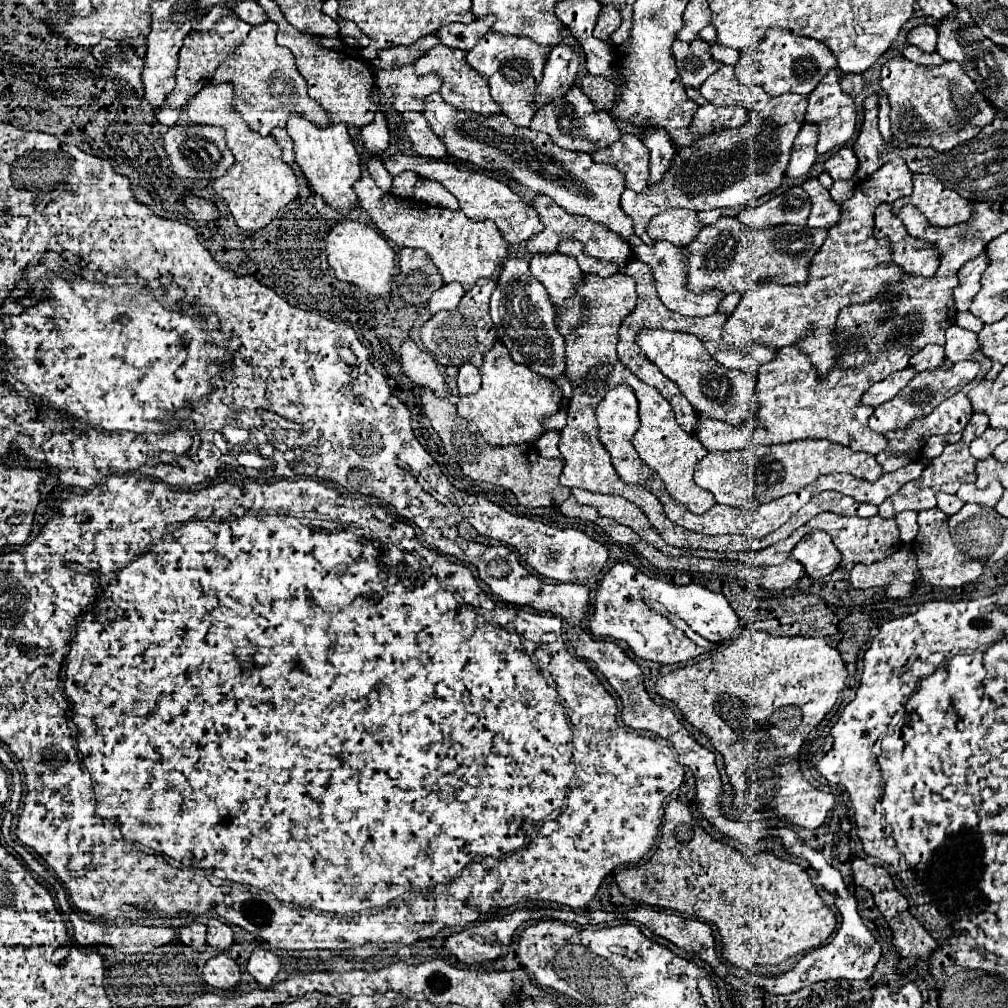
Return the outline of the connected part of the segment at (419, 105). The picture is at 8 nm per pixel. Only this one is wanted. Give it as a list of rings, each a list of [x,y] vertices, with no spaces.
[[[405,64],[393,70],[379,70],[375,84],[383,98],[395,106],[397,112],[423,112],[425,98],[441,88],[439,74],[417,76],[413,64]]]

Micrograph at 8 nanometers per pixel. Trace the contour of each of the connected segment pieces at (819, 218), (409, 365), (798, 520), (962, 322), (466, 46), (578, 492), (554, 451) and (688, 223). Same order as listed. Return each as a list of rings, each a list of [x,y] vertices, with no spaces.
[[[817,186],[817,192],[811,192],[813,212],[809,216],[809,228],[831,228],[841,220],[841,206],[835,204],[829,196],[829,190]]]
[[[407,340],[401,346],[401,368],[403,368],[403,374],[411,382],[415,382],[421,388],[433,390],[433,394],[437,394],[437,398],[451,396],[451,390],[445,384],[445,378],[437,366],[437,362],[427,352],[419,350],[413,340]]]
[[[821,492],[817,496],[811,498],[811,502],[807,506],[803,506],[787,524],[783,524],[779,530],[771,532],[769,536],[757,540],[755,550],[767,548],[783,538],[787,538],[793,530],[797,530],[799,526],[807,524],[813,516],[821,514],[821,512],[833,512],[833,514],[841,514],[841,516],[859,516],[859,518],[869,518],[877,514],[877,506],[873,504],[859,504],[849,496],[837,494],[837,492]]]
[[[959,312],[955,324],[961,328],[967,328],[967,330],[973,330],[973,332],[979,332],[983,328],[983,322],[979,318],[975,318],[971,312]]]
[[[485,16],[485,18],[477,18],[469,24],[451,24],[451,26],[443,26],[441,30],[437,30],[437,36],[441,38],[441,42],[445,46],[467,52],[491,30],[493,22],[495,22],[493,16]]]
[[[573,488],[571,490],[573,496],[577,498],[579,504],[589,504],[593,508],[597,508],[597,512],[601,516],[609,516],[613,518],[615,522],[623,524],[623,526],[629,526],[633,532],[637,532],[645,542],[649,542],[651,546],[655,546],[657,550],[661,550],[663,554],[669,554],[669,556],[687,556],[687,554],[693,554],[693,550],[687,550],[687,548],[673,548],[669,544],[665,544],[657,530],[649,524],[649,520],[645,518],[645,514],[635,506],[631,504],[629,500],[625,498],[619,498],[619,496],[605,496],[605,494],[593,494],[593,492],[587,492],[587,490],[581,490],[581,488]]]
[[[559,432],[543,434],[543,438],[539,438],[535,442],[535,446],[537,446],[537,450],[539,450],[539,454],[543,458],[557,458],[557,456],[561,456],[559,454]]]
[[[673,208],[669,212],[653,216],[647,226],[647,232],[653,240],[667,240],[675,246],[685,246],[699,234],[701,228],[703,226],[693,210]]]

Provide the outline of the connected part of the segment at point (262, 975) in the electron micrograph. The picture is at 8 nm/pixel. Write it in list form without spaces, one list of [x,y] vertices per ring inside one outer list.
[[[257,948],[249,962],[247,962],[247,972],[261,984],[261,986],[273,986],[273,980],[275,976],[279,974],[281,970],[281,964],[279,964],[279,958],[269,952],[269,950],[263,950],[263,948]]]

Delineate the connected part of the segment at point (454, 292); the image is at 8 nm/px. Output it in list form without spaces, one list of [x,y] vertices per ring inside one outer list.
[[[449,282],[449,284],[443,284],[443,286],[431,296],[431,300],[427,302],[427,306],[429,306],[431,314],[435,314],[435,312],[439,312],[439,310],[455,310],[457,304],[459,304],[459,298],[461,298],[463,294],[465,294],[465,290],[461,288],[459,282],[457,282],[457,284]]]

